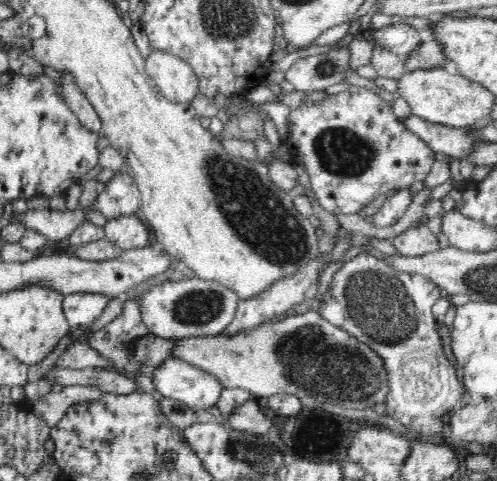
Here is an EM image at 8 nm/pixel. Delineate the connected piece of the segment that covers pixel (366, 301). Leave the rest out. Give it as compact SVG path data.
M369 252L360 253L345 262L334 274L329 289L323 293L322 296L320 296L320 300L317 301L319 304L319 313L324 319L348 331L350 335L360 339L360 342L372 347L372 349L382 357L382 361L384 361L384 369L386 369L386 379L388 379L388 387L390 387L390 392L388 392L388 396L386 396L386 400L383 402L386 404L388 412L387 416L398 420L406 427L406 429L421 433L423 435L421 440L439 441L446 438L448 435L448 426L446 426L444 418L448 416L448 412L454 412L456 408L459 408L460 398L462 398L463 393L466 392L463 383L458 380L458 377L456 377L455 368L450 365L450 360L444 355L444 347L442 347L442 341L440 334L438 333L439 324L435 321L434 315L432 315L432 305L440 297L440 287L436 285L434 281L427 280L420 275L411 275L410 273L396 271L394 267L386 265L386 263L382 261L382 257L379 257L376 253L372 254Z

